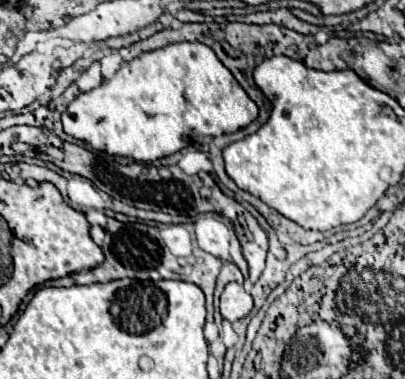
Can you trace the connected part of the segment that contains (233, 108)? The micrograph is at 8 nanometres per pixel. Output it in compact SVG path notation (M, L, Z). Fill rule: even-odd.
M182 41L134 57L120 67L112 79L102 81L88 93L80 93L62 113L62 129L66 135L88 143L96 151L148 163L184 149L198 137L240 131L256 117L258 105L244 93L238 81L234 81L234 75L220 63L216 53L204 43Z

